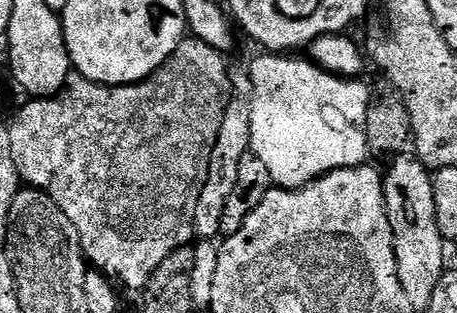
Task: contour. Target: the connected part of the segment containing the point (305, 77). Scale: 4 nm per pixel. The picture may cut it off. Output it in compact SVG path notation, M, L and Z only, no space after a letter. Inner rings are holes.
M264 56L256 58L247 67L253 80L253 112L255 117L250 124L251 153L266 164L273 183L277 187L298 190L307 182L313 182L332 170L347 166L359 166L369 157L368 108L370 97L363 81L341 78L329 74L311 60L296 58L300 56Z

